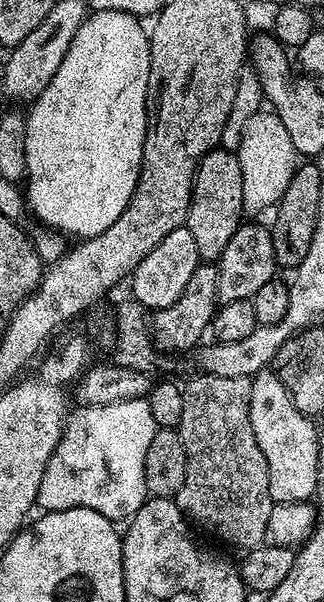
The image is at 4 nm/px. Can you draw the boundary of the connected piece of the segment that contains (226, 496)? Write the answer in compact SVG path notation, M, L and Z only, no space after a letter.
M207 373L194 375L190 382L182 385L182 394L184 415L180 415L177 431L184 443L188 471L184 475L184 487L180 487L176 498L180 511L197 528L199 525L226 545L235 545L241 551L257 549L266 540L268 515L272 515L276 503L268 491L268 463L264 451L260 451L260 443L256 443L256 435L252 435L252 419L248 415L250 378L228 379Z

